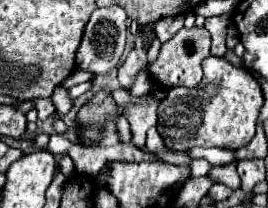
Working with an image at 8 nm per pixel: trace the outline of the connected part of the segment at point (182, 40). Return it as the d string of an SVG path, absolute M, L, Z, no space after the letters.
M183 27L177 31L177 35L173 35L159 51L157 59L153 63L149 63L149 77L155 83L155 87L159 89L171 89L175 85L183 85L183 87L197 87L201 77L203 77L203 69L201 69L201 61L209 55L209 47L211 47L211 35L205 27Z

